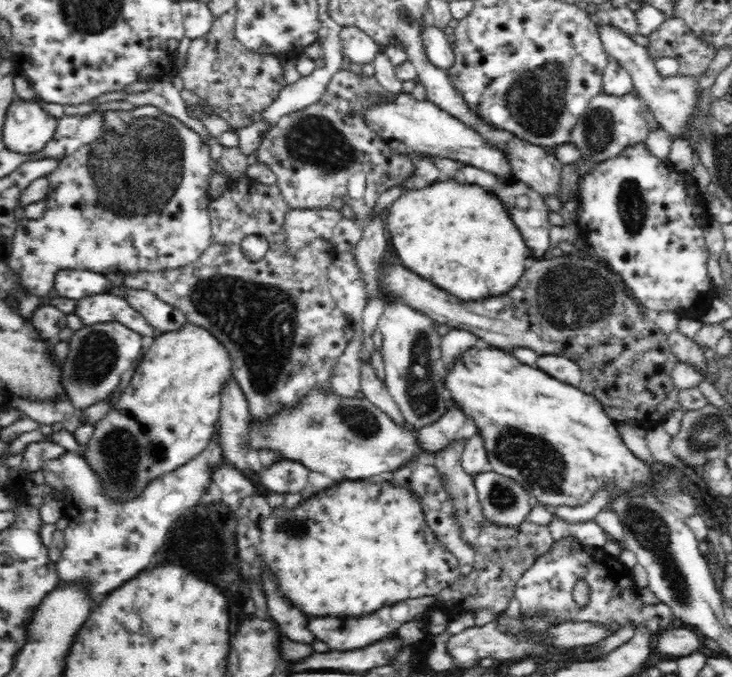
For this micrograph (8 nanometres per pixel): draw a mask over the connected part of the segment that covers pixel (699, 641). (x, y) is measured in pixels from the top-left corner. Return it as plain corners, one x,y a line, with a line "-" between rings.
682,625
677,629
670,629
660,636
655,647
664,655
672,656
690,656
702,648
702,644
707,644
706,636
702,635
695,628

